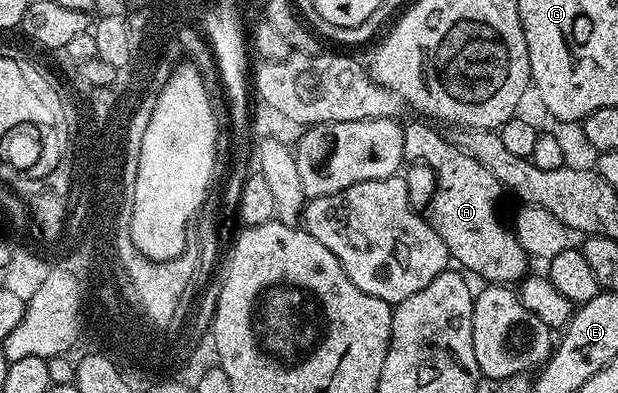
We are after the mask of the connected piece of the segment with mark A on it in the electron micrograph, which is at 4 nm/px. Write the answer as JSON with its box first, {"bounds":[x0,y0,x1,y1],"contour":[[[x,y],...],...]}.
{"bounds":[403,120,529,284],"contour":[[[423,120],[415,121],[419,122],[406,123],[403,126],[403,157],[428,165],[436,174],[436,192],[432,196],[429,207],[429,221],[437,236],[441,236],[441,240],[446,244],[448,255],[454,261],[456,258],[460,262],[458,265],[464,271],[472,270],[473,273],[480,274],[484,278],[482,281],[487,284],[515,284],[527,277],[529,255],[523,251],[521,244],[515,238],[514,229],[510,225],[502,226],[499,223],[499,214],[495,211],[495,201],[498,200],[499,194],[501,195],[499,181],[486,168],[481,168],[477,160],[465,156],[465,152],[461,152],[444,135],[442,138],[434,130],[436,129],[434,125]]]}

